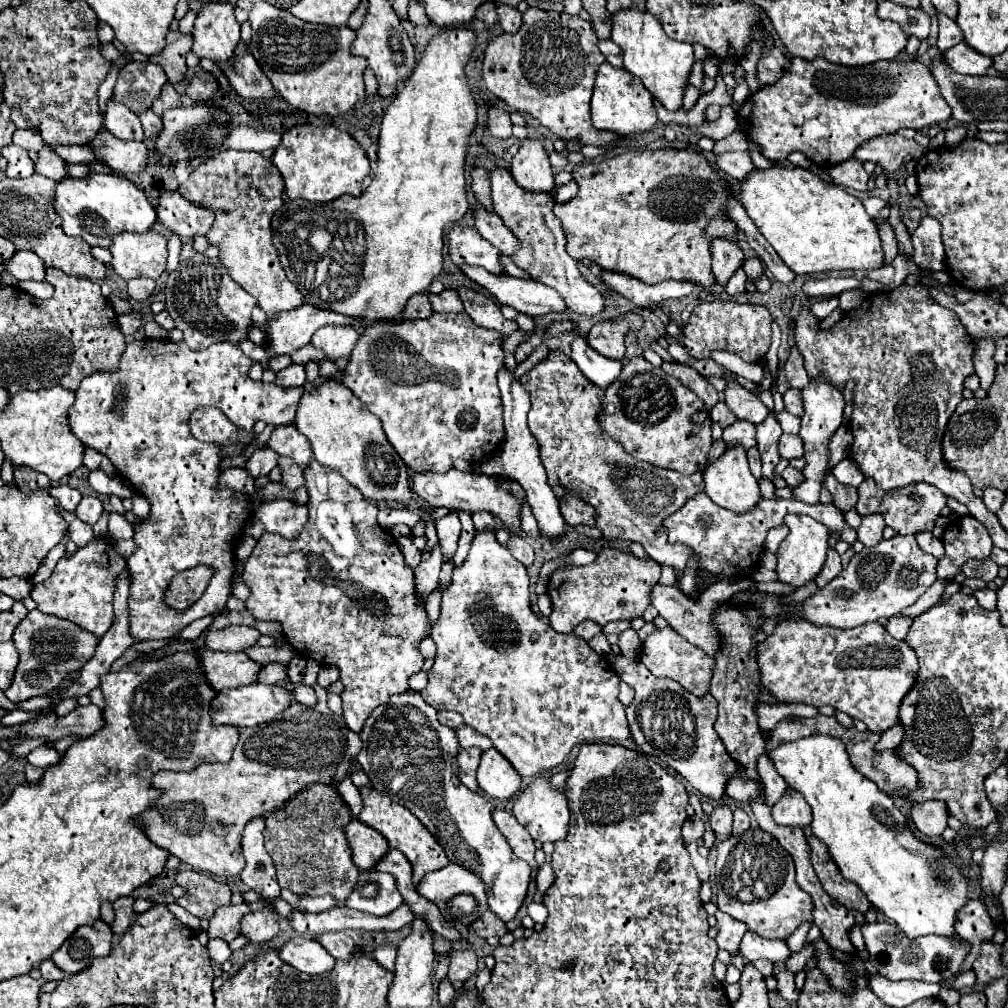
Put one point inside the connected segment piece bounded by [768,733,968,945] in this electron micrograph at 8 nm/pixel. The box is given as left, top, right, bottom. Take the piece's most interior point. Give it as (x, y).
(914, 884)

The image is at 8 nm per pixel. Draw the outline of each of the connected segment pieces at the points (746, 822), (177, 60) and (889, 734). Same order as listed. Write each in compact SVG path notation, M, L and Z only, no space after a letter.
M736 809L734 811L734 831L732 833L744 833L744 831L748 831L750 829L750 817L748 817L748 813L744 811L744 809Z
M178 29L166 35L166 47L152 55L150 61L162 65L166 71L168 83L178 83L186 79L186 53L192 47L192 35L184 35Z
M896 723L894 727L890 727L886 733L882 733L880 741L876 743L876 751L886 751L886 749L896 749L900 745L900 741L904 739L904 727L900 723Z

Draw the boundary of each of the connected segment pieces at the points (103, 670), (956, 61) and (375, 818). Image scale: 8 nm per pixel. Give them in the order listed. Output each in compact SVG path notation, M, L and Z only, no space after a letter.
M124 569L124 573L120 573L120 581L116 581L116 593L114 593L114 623L108 629L108 633L100 639L96 653L92 655L92 659L82 667L80 671L80 679L70 687L70 695L72 697L80 697L80 695L88 695L94 687L100 685L100 677L106 675L110 671L110 665L134 643L138 643L130 631L128 631L128 581L132 577L128 577L128 569Z
M966 43L944 51L944 59L948 61L950 69L956 69L956 73L962 75L984 75L986 69L992 65L990 57L982 57L980 53L972 51Z
M360 787L358 791L360 791L362 803L364 803L362 811L358 815L358 821L376 829L388 841L390 847L400 849L406 855L406 859L412 865L412 881L414 881L416 891L418 891L418 885L420 885L420 881L426 873L438 871L438 869L442 869L450 863L444 849L440 847L440 843L432 837L432 833L428 833L428 829L424 829L424 825L420 825L418 817L414 817L406 807L402 807L398 803L392 803L386 795L376 793L376 789L372 789L372 787Z

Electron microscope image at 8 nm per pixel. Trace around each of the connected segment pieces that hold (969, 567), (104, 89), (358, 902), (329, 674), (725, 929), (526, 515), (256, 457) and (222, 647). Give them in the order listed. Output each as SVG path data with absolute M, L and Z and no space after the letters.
M972 559L964 565L962 573L966 577L976 577L976 579L990 583L998 577L998 565L992 559Z
M112 64L111 70L106 79L102 82L98 90L100 112L104 113L106 110L106 101L113 95L113 89L117 81L118 73L121 67Z
M360 873L358 883L354 885L352 893L346 899L348 909L364 911L376 917L388 915L402 905L402 895L396 889L396 881L388 873Z
M322 667L320 673L318 673L318 683L320 683L322 687L328 687L328 685L332 685L334 681L338 681L338 677L340 677L340 671L338 671L336 667Z
M718 911L716 913L716 919L718 919L718 933L724 941L730 941L730 943L718 943L720 949L726 949L730 953L736 953L738 951L738 941L742 939L742 935L746 933L746 925L742 921L734 921L732 917L728 917L726 913Z
M524 501L522 509L520 509L520 527L522 527L528 535L538 537L538 523L536 523L536 519L534 519L534 515L532 515L532 509L530 509L528 501Z
M260 449L250 455L244 469L248 471L248 475L256 479L260 475L268 475L276 467L276 459L278 459L278 453L274 453L272 449Z
M226 627L226 629L218 629L212 631L208 629L204 635L204 645L212 651L242 651L250 645L254 645L258 641L260 633L252 627Z

